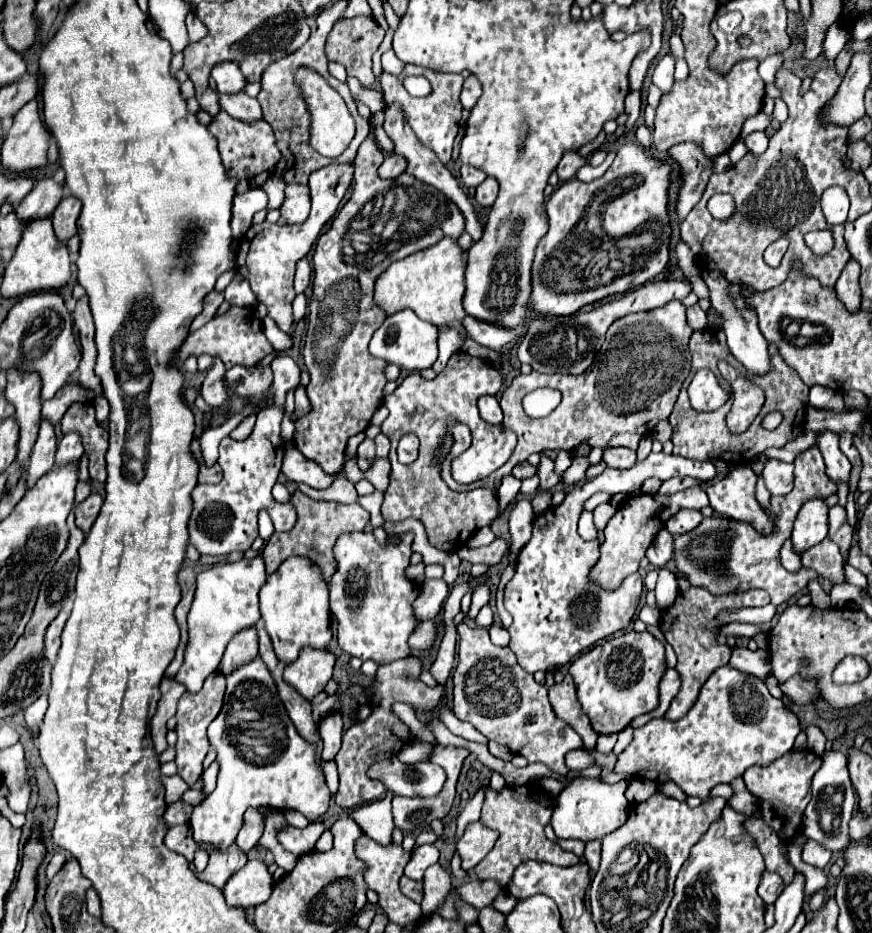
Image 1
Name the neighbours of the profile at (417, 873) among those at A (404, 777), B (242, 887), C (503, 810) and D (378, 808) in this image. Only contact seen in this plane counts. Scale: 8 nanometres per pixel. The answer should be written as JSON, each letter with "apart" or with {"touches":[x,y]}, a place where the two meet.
{"A":"apart","B":"apart","C":"apart","D":"apart"}

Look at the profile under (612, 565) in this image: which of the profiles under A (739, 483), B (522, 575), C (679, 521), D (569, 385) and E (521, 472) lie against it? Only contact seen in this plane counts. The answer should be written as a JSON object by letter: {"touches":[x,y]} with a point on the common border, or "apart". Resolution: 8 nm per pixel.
{"A":{"touches":[708,497]},"B":{"touches":[594,565]},"C":{"touches":[677,512]},"D":"apart","E":"apart"}

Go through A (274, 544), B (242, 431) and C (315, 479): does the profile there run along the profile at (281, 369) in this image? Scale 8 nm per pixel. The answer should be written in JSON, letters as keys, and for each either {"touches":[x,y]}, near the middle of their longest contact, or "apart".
{"A":{"touches":[295,521]},"B":{"touches":[249,433]},"C":{"touches":[282,457]}}

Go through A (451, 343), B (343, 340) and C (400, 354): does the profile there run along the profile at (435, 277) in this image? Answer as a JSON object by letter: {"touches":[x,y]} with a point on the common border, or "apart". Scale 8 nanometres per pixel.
{"A":{"touches":[450,324]},"B":{"touches":[398,260]},"C":{"touches":[415,314]}}

